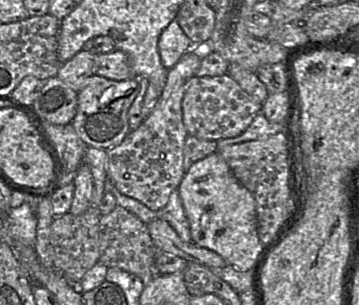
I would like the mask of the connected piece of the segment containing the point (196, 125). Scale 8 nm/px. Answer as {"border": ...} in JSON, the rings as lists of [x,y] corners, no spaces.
{"border":[[[228,74],[214,77],[193,76],[185,83],[183,123],[188,135],[198,139],[218,141],[236,137],[249,127],[257,114],[261,113],[261,108],[262,104],[256,102]]]}

